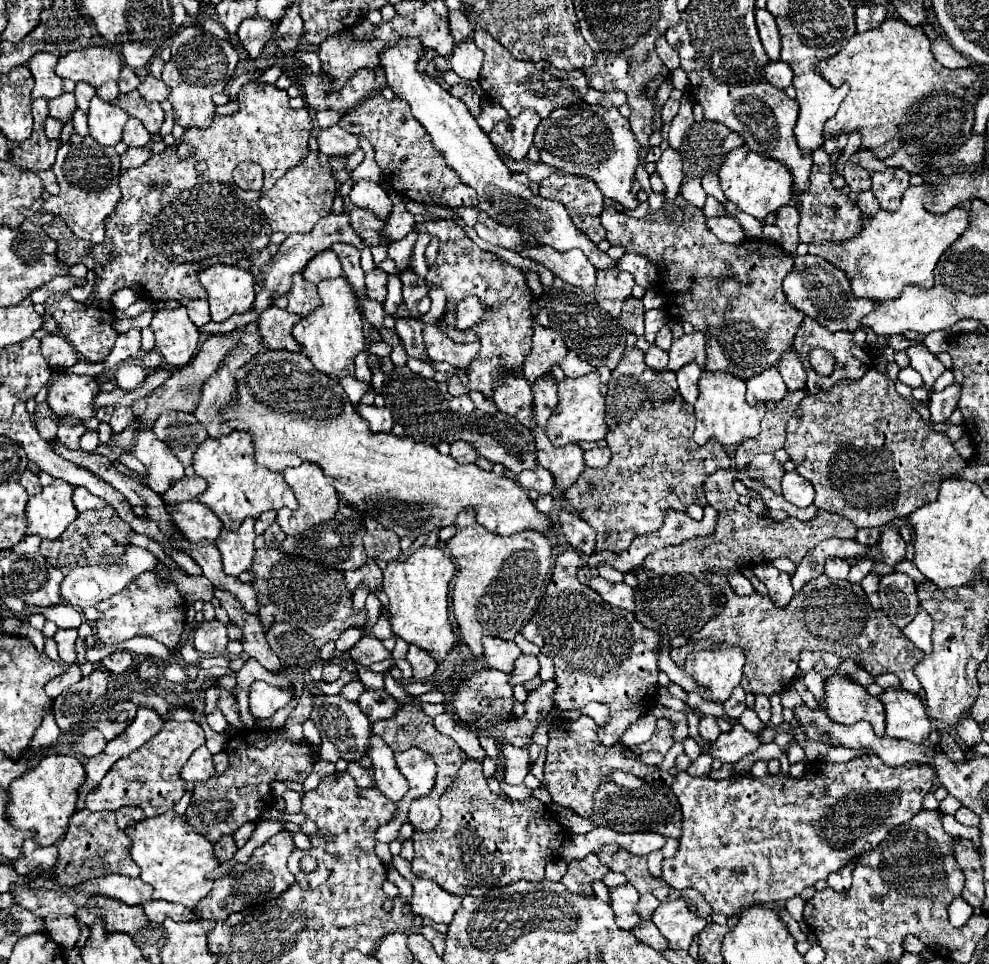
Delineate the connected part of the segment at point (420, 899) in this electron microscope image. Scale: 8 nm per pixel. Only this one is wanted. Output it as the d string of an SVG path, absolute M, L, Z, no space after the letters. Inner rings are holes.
M414 877L412 885L414 885L414 893L410 899L412 913L420 917L428 917L434 923L450 925L456 913L456 907L460 907L462 899L446 893L442 887L438 887L430 879Z

